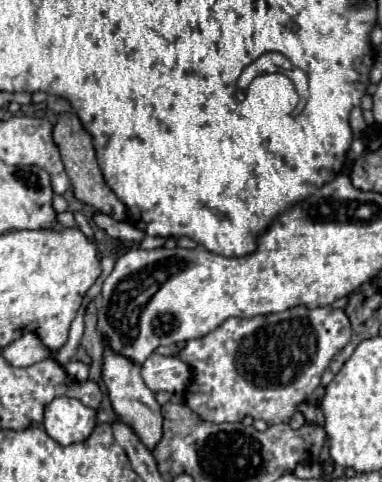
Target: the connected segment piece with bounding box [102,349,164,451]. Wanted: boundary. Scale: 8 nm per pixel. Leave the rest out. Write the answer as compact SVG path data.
M104 349L104 383L108 387L108 395L112 401L112 407L122 423L132 427L132 431L140 437L140 441L154 451L156 445L162 441L162 425L164 417L160 413L160 405L154 397L154 393L146 387L146 383L140 377L140 367L136 363L128 363L128 359L120 359L120 355L112 355L112 351Z

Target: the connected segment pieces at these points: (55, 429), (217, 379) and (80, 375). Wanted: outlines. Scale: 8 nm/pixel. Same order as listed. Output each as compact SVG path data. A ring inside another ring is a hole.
M56 397L44 411L44 427L46 427L48 435L52 435L52 439L56 439L60 445L82 443L92 435L92 431L96 427L96 409L82 405L78 399Z
M304 305L292 307L282 313L260 315L254 319L228 319L216 331L192 339L186 349L178 355L192 369L192 383L186 391L186 405L192 407L202 419L212 423L242 421L246 415L254 419L264 419L268 425L288 423L296 405L302 403L318 385L324 369L332 357L350 341L352 329L346 313L330 305L308 309Z
M70 361L64 365L67 375L74 380L88 380L89 366L80 361Z

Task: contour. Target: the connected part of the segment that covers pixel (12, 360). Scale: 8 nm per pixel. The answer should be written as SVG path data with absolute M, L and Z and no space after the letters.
M28 331L22 337L18 337L16 341L12 341L10 345L6 345L2 349L2 355L4 355L4 359L8 359L8 363L12 367L30 367L30 365L50 357L50 349L42 343L38 333Z

